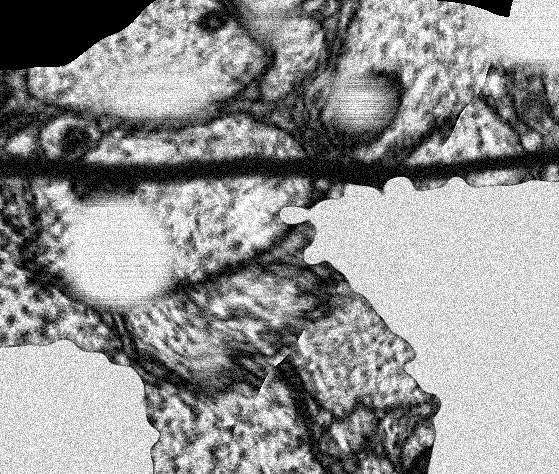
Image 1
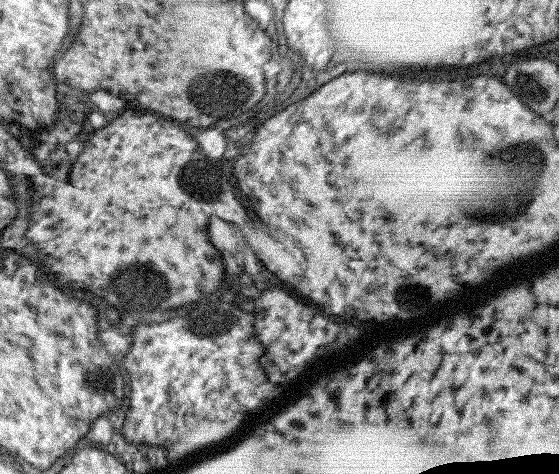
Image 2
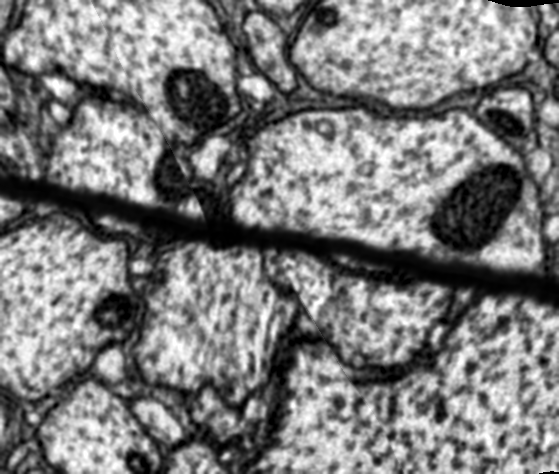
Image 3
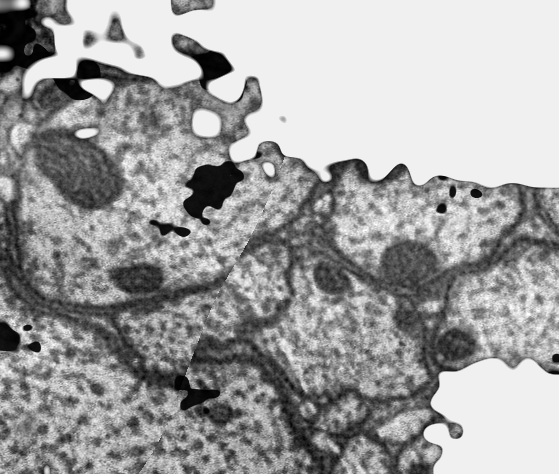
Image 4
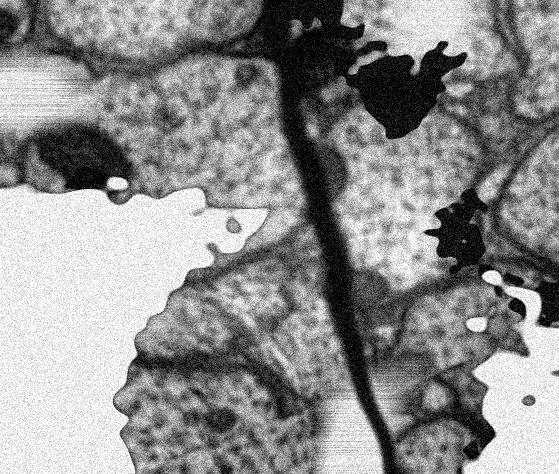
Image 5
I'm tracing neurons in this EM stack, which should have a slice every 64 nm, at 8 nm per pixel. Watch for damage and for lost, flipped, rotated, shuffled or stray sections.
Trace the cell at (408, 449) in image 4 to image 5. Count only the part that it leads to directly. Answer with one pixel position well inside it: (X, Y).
(445, 469)

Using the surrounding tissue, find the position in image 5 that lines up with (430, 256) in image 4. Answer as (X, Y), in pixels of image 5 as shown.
(379, 283)

